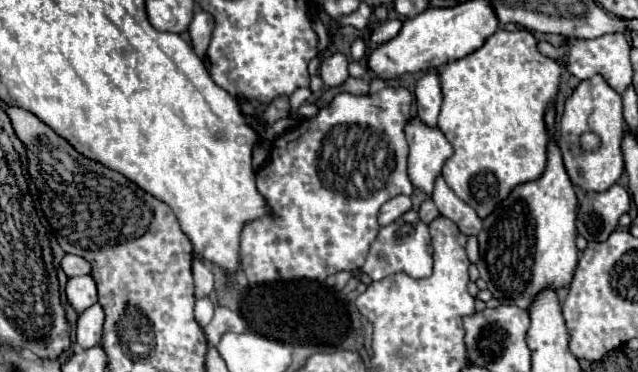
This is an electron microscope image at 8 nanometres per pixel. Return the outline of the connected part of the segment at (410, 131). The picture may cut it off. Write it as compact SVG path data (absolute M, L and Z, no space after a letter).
M411 119L411 123L407 123L407 143L409 179L413 187L431 195L435 179L441 175L445 161L453 155L453 147L437 127L423 127L419 119Z

